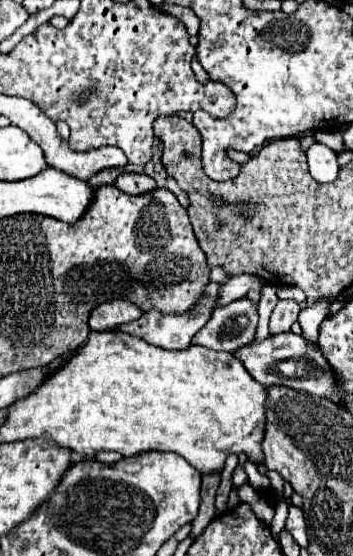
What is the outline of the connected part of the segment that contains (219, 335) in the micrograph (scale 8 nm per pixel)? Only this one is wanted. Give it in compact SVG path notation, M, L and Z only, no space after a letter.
M239 298L235 302L229 302L225 306L219 306L211 320L199 330L193 338L193 344L211 348L211 350L223 350L223 352L235 352L245 342L255 340L255 330L259 324L259 312L257 304L249 298Z

